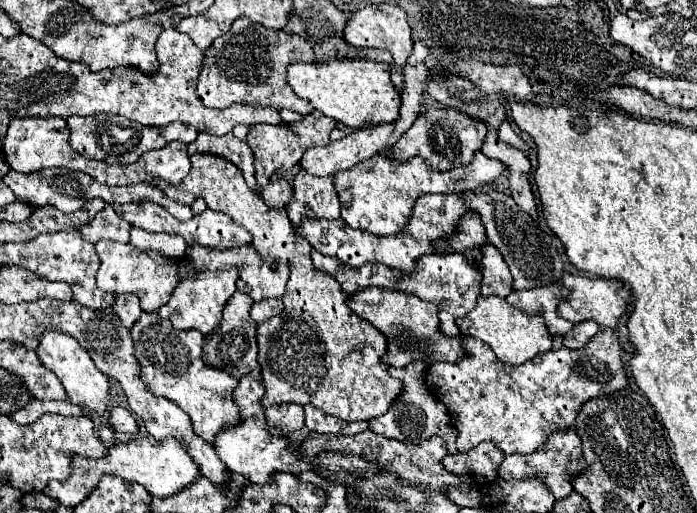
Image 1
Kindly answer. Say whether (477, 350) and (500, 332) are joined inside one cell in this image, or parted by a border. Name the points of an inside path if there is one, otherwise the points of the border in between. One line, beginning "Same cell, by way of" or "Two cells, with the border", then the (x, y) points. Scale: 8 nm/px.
Two cells, with the border (462, 336), (475, 337), (487, 343), (502, 363), (513, 366), (523, 365)

